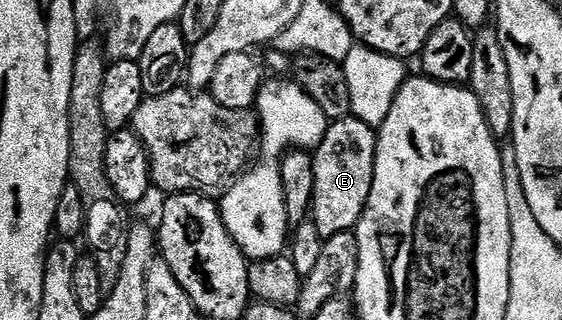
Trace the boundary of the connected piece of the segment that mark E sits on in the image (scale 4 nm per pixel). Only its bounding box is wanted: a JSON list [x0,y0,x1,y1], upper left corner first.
[312,115,377,239]

